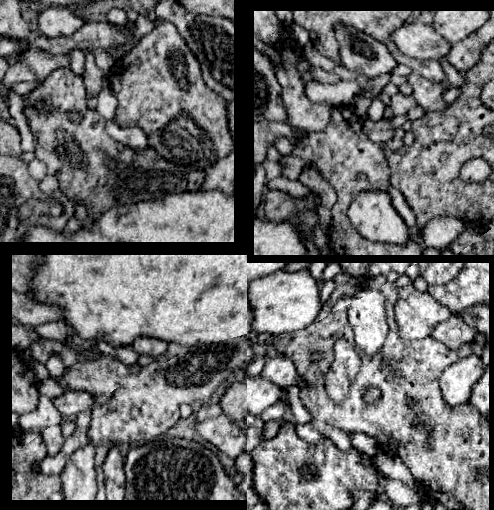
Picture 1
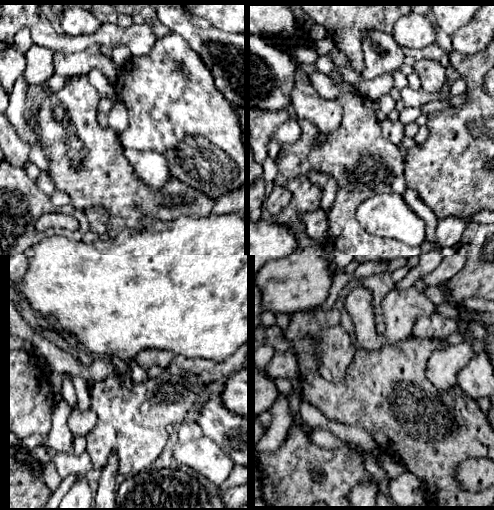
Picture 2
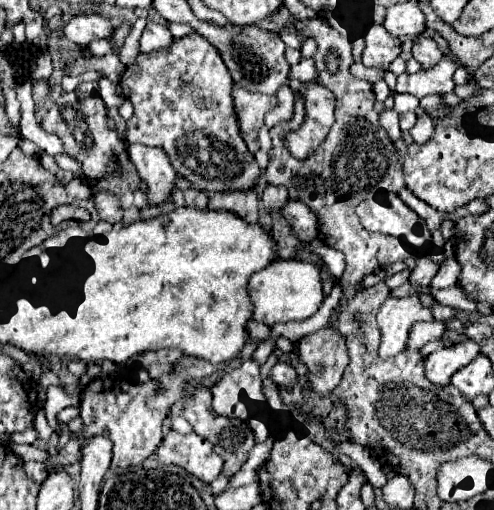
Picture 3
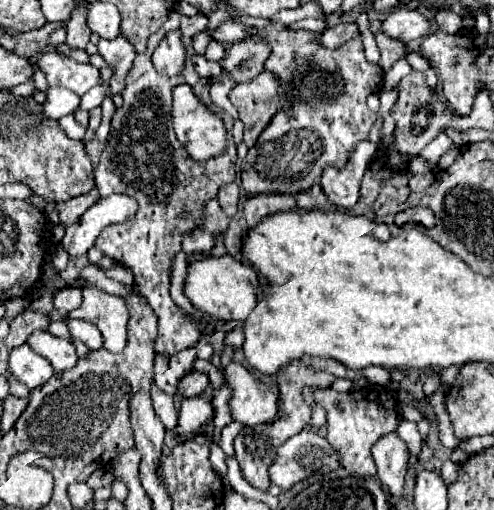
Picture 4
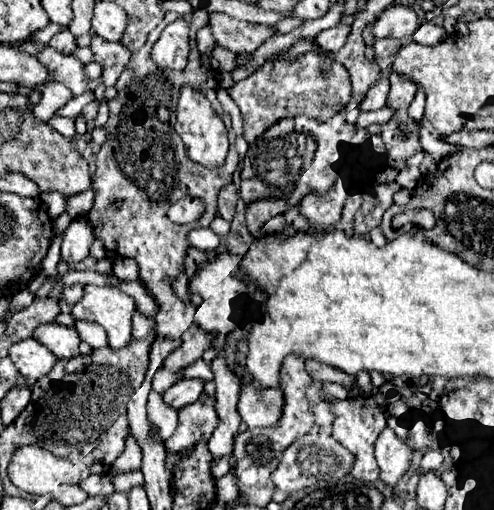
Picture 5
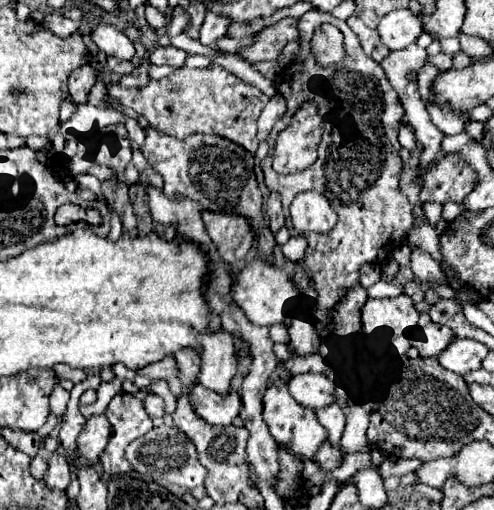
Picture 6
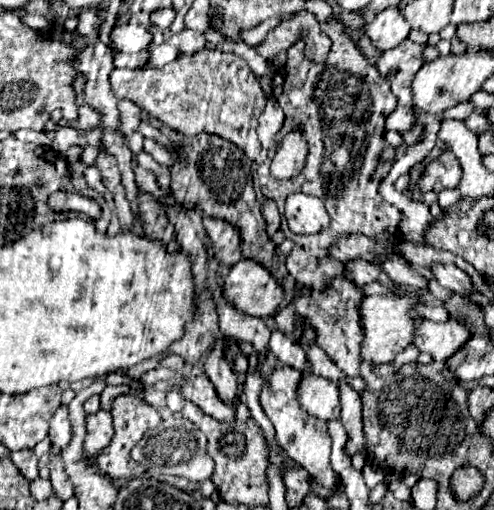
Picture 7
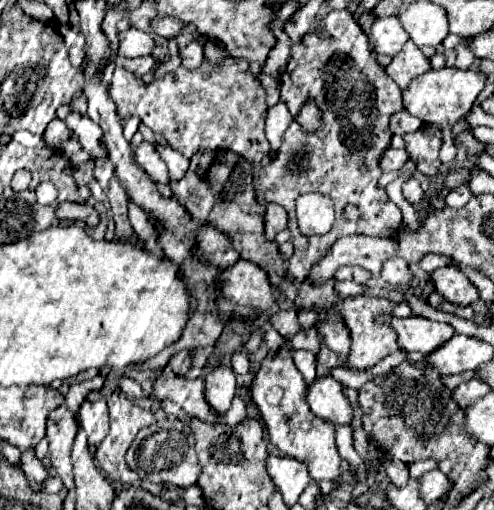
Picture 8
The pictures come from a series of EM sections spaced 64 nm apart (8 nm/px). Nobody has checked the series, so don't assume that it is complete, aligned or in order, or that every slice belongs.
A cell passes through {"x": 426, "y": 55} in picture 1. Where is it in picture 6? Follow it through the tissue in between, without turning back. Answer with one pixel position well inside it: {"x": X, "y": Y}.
{"x": 400, "y": 28}

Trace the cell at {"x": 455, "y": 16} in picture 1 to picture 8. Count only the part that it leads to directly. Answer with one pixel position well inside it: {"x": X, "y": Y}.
{"x": 427, "y": 23}

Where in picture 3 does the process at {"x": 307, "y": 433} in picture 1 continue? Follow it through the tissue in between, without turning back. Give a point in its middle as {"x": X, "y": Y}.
{"x": 365, "y": 460}

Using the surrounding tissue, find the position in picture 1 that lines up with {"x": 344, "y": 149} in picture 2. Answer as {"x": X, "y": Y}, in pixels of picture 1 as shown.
{"x": 334, "y": 154}

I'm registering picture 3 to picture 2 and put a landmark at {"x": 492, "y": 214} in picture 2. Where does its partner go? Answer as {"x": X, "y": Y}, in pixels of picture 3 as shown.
{"x": 486, "y": 208}

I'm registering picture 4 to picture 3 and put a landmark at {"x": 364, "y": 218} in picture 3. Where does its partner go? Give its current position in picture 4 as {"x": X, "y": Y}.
{"x": 137, "y": 213}

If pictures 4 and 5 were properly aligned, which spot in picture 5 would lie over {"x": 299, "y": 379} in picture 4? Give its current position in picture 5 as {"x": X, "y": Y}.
{"x": 299, "y": 382}

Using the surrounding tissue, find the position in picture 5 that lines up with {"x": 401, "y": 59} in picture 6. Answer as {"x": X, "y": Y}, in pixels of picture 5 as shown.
{"x": 106, "y": 52}

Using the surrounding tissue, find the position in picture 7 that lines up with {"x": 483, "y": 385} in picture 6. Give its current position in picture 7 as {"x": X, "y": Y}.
{"x": 488, "y": 398}

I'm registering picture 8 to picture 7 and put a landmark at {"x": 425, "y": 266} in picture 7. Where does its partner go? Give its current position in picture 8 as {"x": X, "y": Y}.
{"x": 421, "y": 268}

